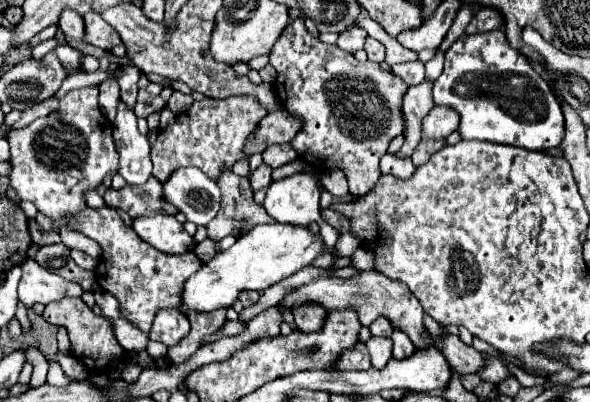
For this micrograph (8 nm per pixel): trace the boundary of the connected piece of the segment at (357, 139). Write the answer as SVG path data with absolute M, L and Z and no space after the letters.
M302 19L290 23L280 39L270 51L270 65L278 71L276 93L284 109L304 119L302 129L292 139L292 147L302 161L312 165L316 171L340 169L346 179L350 193L356 197L366 195L380 177L378 161L386 153L390 141L398 137L404 129L402 121L402 97L408 91L408 85L390 71L380 69L378 63L366 61L360 63L352 53L342 51L338 45L326 45L318 37L312 37Z

